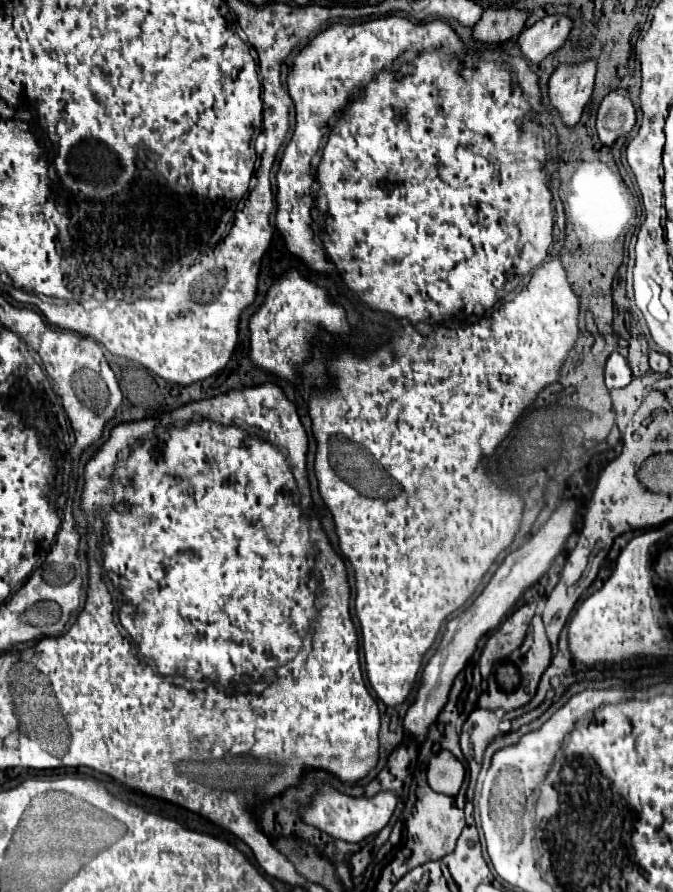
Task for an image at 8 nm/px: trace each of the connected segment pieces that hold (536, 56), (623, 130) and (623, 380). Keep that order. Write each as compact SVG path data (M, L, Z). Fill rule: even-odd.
M550 15L524 29L518 35L518 47L526 61L538 65L546 55L556 51L568 37L572 21L564 15Z
M616 89L602 99L598 109L596 129L604 145L610 147L618 137L628 135L634 123L636 123L636 113L626 89Z
M612 353L608 357L604 377L606 377L606 387L608 389L626 387L630 383L630 379L632 379L632 371L628 367L628 361L620 353Z

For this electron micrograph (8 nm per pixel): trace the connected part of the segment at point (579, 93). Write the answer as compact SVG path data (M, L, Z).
M586 61L580 65L560 65L548 81L550 105L560 113L562 123L572 129L590 101L594 87L596 63Z

